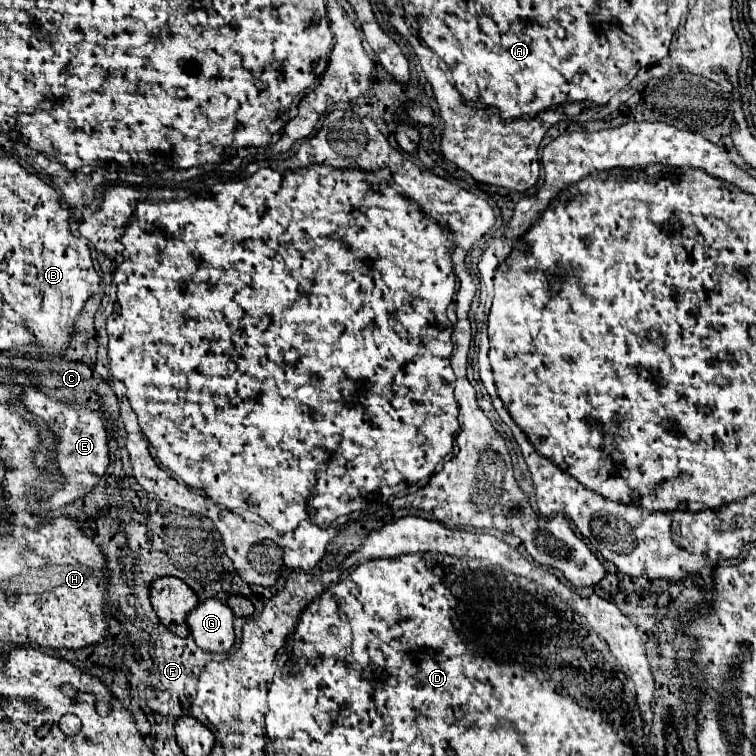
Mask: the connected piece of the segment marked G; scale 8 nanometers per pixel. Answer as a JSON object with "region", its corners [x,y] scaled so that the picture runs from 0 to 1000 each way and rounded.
{"region":[[[287,792],[266,795],[247,813],[247,827],[258,851],[271,861],[303,861],[308,856],[308,811]]]}

